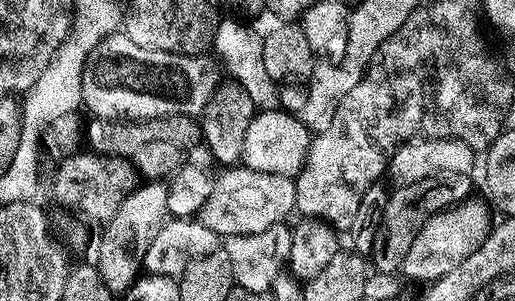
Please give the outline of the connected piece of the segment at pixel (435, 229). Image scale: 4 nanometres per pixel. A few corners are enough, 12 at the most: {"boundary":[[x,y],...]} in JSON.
{"boundary":[[466,198],[436,212],[400,266],[432,282],[489,236],[491,208]]}

